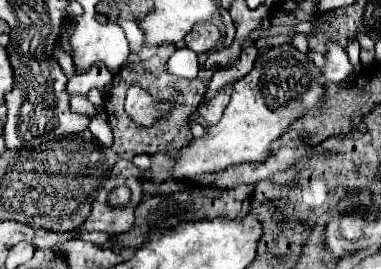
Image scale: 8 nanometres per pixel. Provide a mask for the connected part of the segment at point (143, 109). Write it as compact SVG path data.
M131 86L127 90L125 110L127 110L129 118L133 118L135 122L139 122L143 126L151 126L157 120L157 116L161 114L159 108L155 106L155 100L139 86Z

